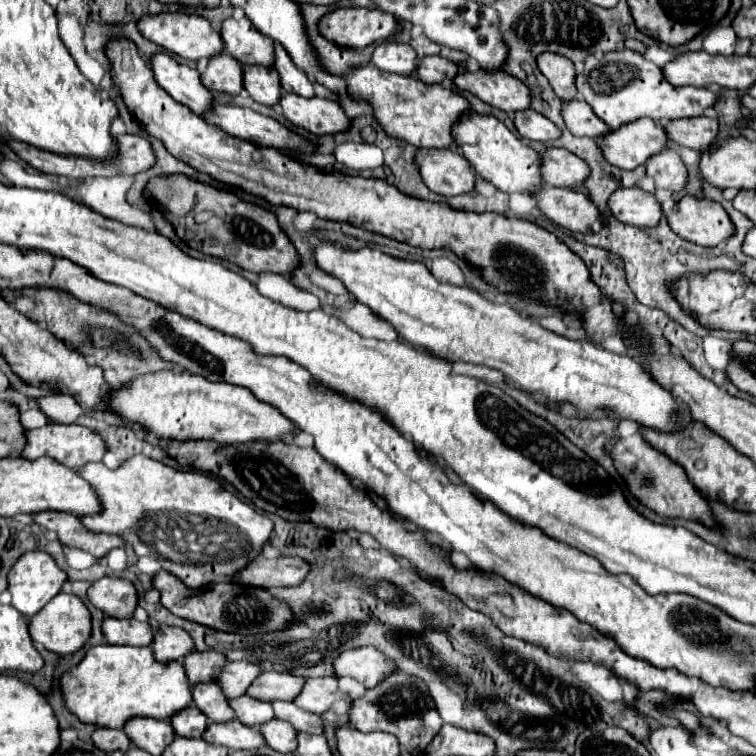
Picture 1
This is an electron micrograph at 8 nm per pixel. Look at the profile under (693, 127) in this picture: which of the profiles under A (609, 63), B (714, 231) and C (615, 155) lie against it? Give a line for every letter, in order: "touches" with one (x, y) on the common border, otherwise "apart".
A: touches (686, 117)
B: apart
C: touches (667, 134)

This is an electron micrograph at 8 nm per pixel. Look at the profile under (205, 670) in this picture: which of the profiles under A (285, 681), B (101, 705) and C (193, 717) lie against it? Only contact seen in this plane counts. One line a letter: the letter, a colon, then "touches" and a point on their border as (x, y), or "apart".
A: apart
B: touches (185, 674)
C: apart

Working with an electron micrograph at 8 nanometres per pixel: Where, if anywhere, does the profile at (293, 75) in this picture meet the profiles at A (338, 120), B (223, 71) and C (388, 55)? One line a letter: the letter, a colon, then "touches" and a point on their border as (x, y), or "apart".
A: touches (299, 95)
B: apart
C: apart

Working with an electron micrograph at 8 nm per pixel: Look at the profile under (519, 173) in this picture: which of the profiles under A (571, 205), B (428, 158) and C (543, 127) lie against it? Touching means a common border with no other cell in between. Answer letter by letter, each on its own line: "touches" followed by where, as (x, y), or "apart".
A: touches (537, 190)
B: touches (468, 161)
C: touches (524, 139)

